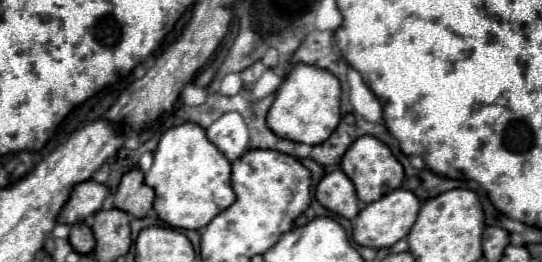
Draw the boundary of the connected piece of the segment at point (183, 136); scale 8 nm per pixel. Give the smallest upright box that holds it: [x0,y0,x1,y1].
[144,123,236,229]

